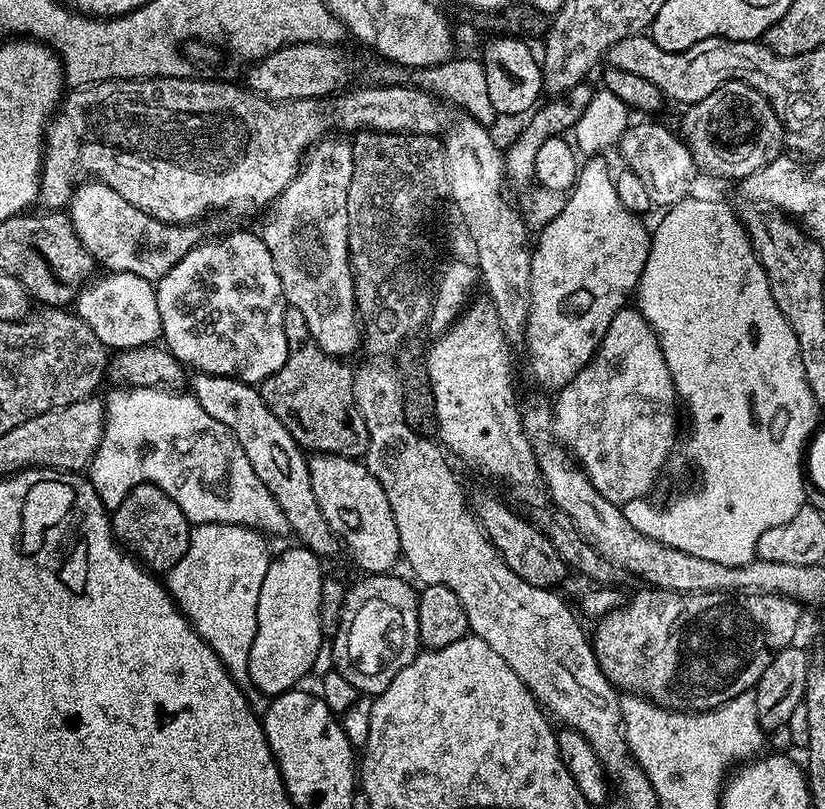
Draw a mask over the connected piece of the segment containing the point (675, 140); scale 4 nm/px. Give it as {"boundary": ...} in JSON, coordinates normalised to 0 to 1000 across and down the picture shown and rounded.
{"boundary":[[[762,152],[754,166],[749,189],[758,198],[760,211],[773,215],[790,241],[792,253],[808,260],[822,248],[829,247],[840,236],[839,221],[846,218],[846,209],[833,178],[818,162],[813,163],[805,153]]]}

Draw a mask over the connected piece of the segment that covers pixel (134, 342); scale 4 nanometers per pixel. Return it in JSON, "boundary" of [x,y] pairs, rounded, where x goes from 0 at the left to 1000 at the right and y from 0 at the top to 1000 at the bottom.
{"boundary":[[[131,336],[121,345],[113,345],[92,362],[90,386],[133,433],[167,431],[195,419],[195,389],[188,352],[165,339]]]}

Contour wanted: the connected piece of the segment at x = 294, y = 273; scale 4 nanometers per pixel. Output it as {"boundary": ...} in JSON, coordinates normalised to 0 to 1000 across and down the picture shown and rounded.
{"boundary":[[[421,172],[387,174],[370,192],[364,213],[342,235],[337,246],[330,248],[325,268],[320,272],[320,283],[313,289],[332,319],[332,334],[342,344],[342,358],[349,371],[349,379],[361,383],[371,393],[371,403],[395,438],[422,443],[422,439],[439,425],[438,392],[434,389],[430,371],[430,344],[427,341],[425,314],[422,313],[422,277],[419,240],[424,240],[424,220],[429,220],[429,190]]]}

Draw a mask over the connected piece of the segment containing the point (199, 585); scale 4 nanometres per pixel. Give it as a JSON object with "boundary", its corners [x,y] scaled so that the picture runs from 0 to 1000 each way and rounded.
{"boundary":[[[239,648],[230,660],[225,685],[201,710],[201,726],[215,753],[223,758],[255,803],[264,808],[312,883],[324,878],[326,867],[326,862],[308,849],[301,832],[303,799],[310,782],[313,729],[318,729],[318,714],[322,714],[327,691],[319,665],[312,654],[292,648]]]}

